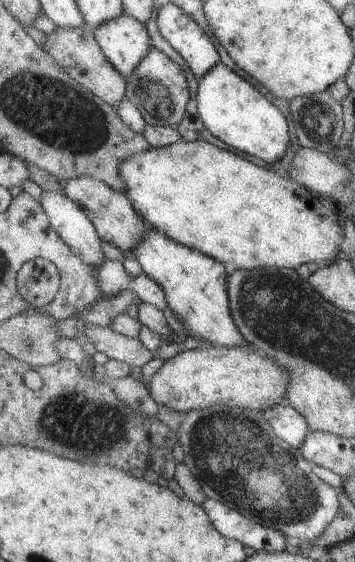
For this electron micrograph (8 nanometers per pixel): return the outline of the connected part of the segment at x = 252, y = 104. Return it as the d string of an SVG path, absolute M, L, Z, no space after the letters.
M222 62L208 69L197 82L196 96L193 97L196 111L204 127L214 137L228 147L244 155L254 155L266 163L274 163L284 157L290 141L286 119L256 88Z

